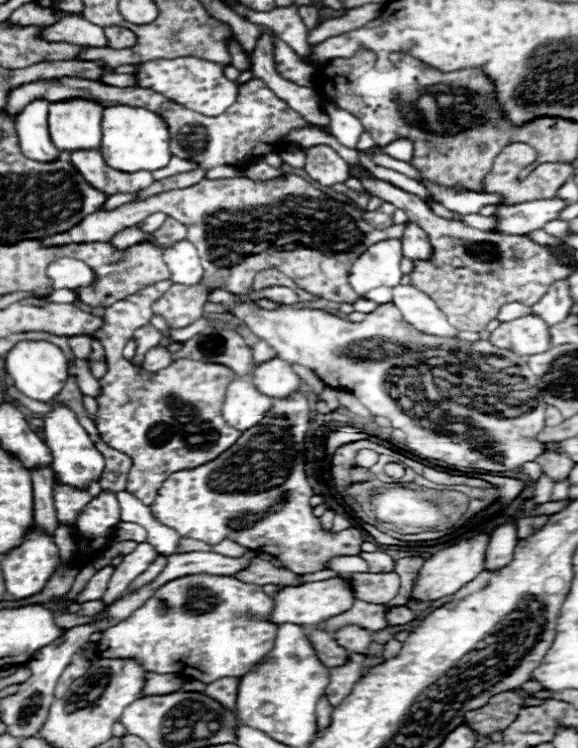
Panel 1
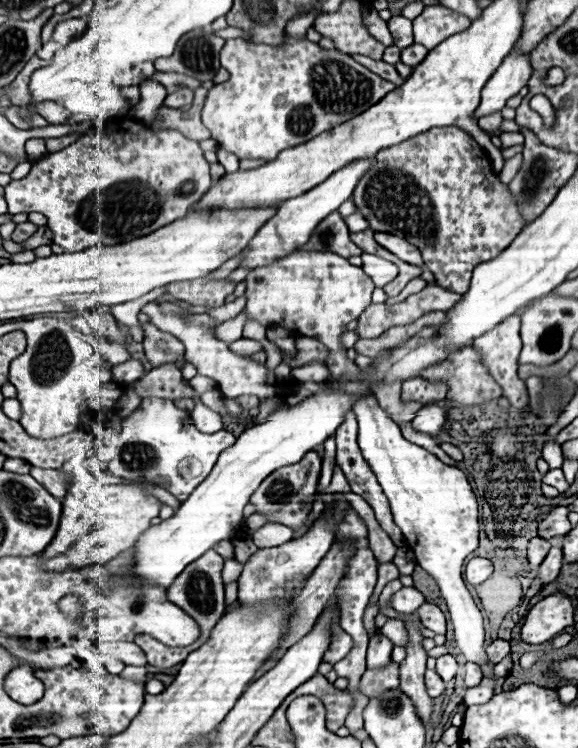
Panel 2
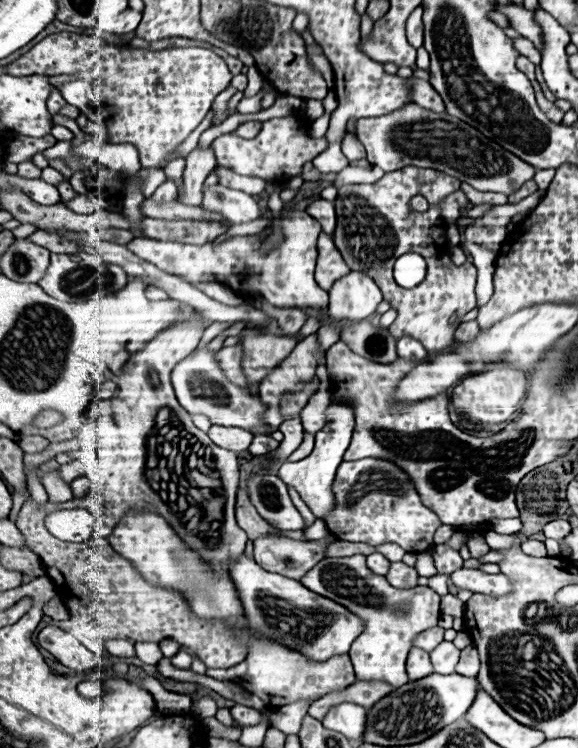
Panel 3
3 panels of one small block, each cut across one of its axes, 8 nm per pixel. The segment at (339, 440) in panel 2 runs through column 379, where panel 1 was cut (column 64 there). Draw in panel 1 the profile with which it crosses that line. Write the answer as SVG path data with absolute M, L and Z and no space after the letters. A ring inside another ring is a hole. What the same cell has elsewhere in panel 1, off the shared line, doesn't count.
M54 482L54 502L56 502L56 512L60 516L60 522L66 522L70 528L74 528L76 514L84 504L88 504L90 492L88 490L78 490L72 486L64 486L60 482Z

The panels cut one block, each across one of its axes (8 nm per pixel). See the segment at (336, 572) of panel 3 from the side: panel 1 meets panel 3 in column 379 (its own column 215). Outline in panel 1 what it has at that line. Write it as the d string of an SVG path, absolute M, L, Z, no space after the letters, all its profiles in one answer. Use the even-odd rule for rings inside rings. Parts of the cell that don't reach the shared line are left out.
M182 576L160 586L152 598L148 598L126 620L106 628L100 642L96 644L96 654L102 658L136 656L148 672L184 674L186 678L194 678L204 684L210 684L218 678L238 678L252 670L272 650L278 626L266 622L270 610L272 598L256 584L240 582L234 576Z

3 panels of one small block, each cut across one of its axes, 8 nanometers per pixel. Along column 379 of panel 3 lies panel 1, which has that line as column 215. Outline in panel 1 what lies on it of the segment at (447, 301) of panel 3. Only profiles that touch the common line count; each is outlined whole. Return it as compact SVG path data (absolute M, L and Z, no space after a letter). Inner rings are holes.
M284 174L274 180L260 182L252 182L242 176L226 180L204 178L190 188L168 190L144 202L90 214L76 228L70 228L60 236L44 238L44 242L52 246L70 242L108 242L120 228L136 226L156 212L164 212L188 226L188 240L196 246L204 266L204 282L200 286L172 284L170 290L154 302L154 314L160 314L170 328L190 326L202 316L208 288L220 286L240 294L252 286L258 272L268 268L278 268L284 276L292 278L296 286L312 292L312 296L340 304L356 304L358 296L346 280L354 260L372 244L386 238L402 238L404 232L404 224L378 230L362 218L358 208L330 198L296 174ZM270 228L272 232L262 232Z

